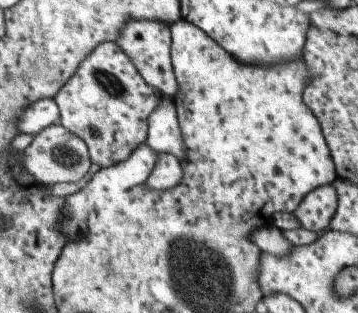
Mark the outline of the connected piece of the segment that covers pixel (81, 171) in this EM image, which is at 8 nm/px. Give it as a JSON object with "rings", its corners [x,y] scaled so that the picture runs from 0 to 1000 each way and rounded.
{"rings":[[[173,390],[109,422],[101,447],[70,479],[73,537],[117,585],[237,585],[251,569],[260,511],[249,466],[226,435],[187,412]]]}

